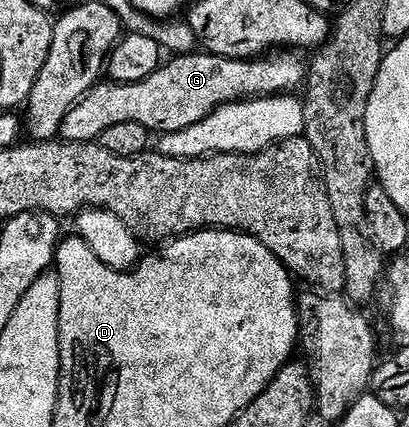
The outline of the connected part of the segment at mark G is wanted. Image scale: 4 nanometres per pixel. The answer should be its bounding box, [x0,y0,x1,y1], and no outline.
[58,50,309,144]

